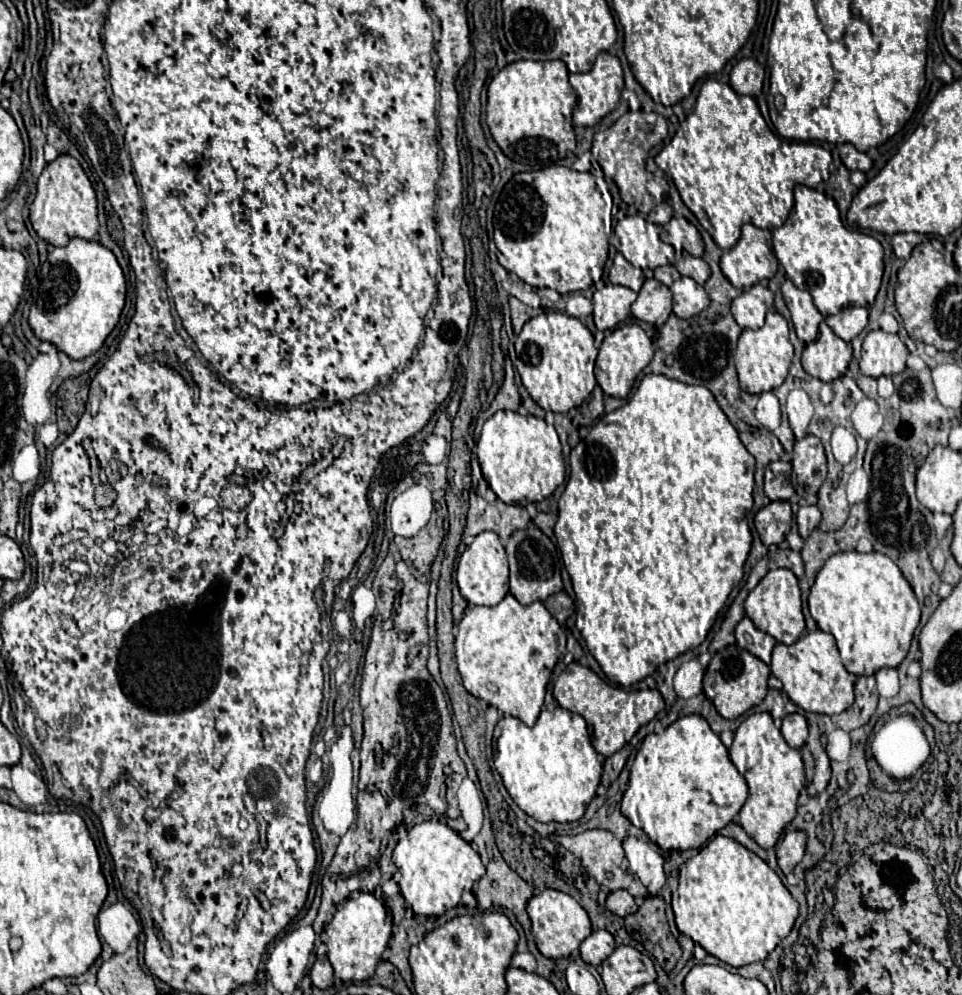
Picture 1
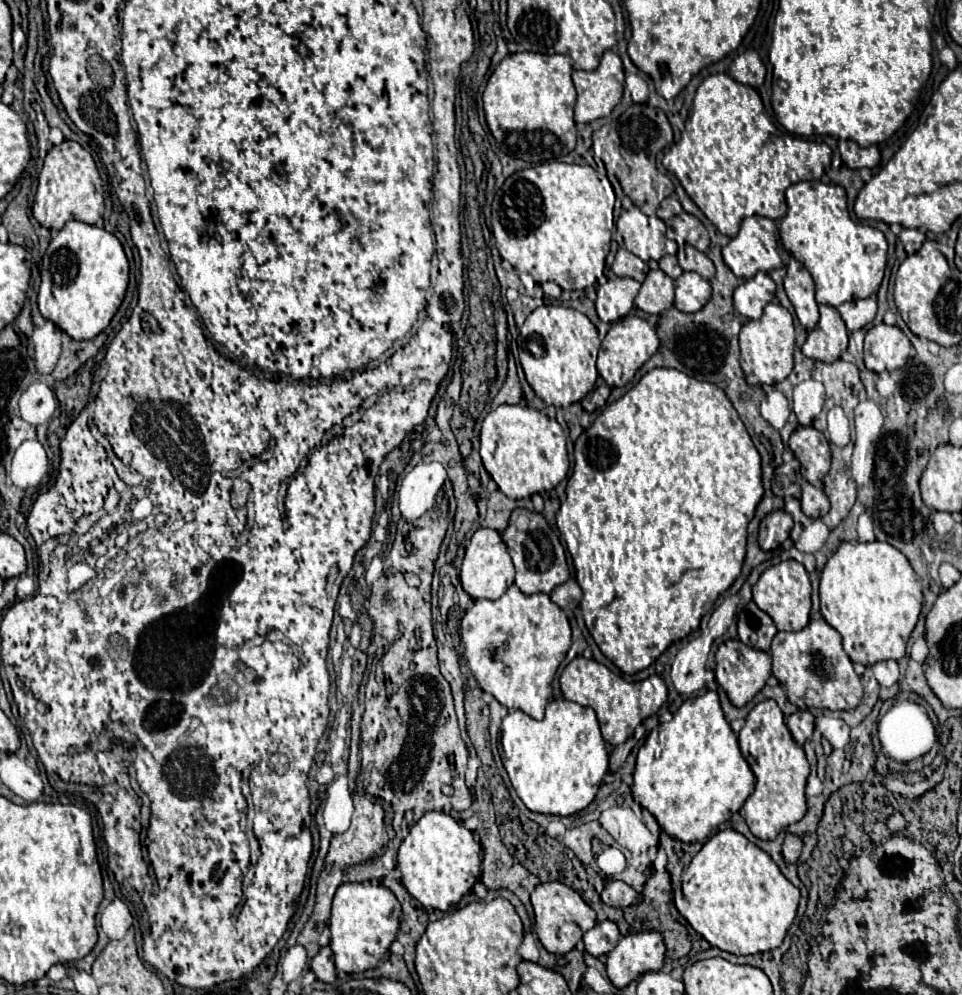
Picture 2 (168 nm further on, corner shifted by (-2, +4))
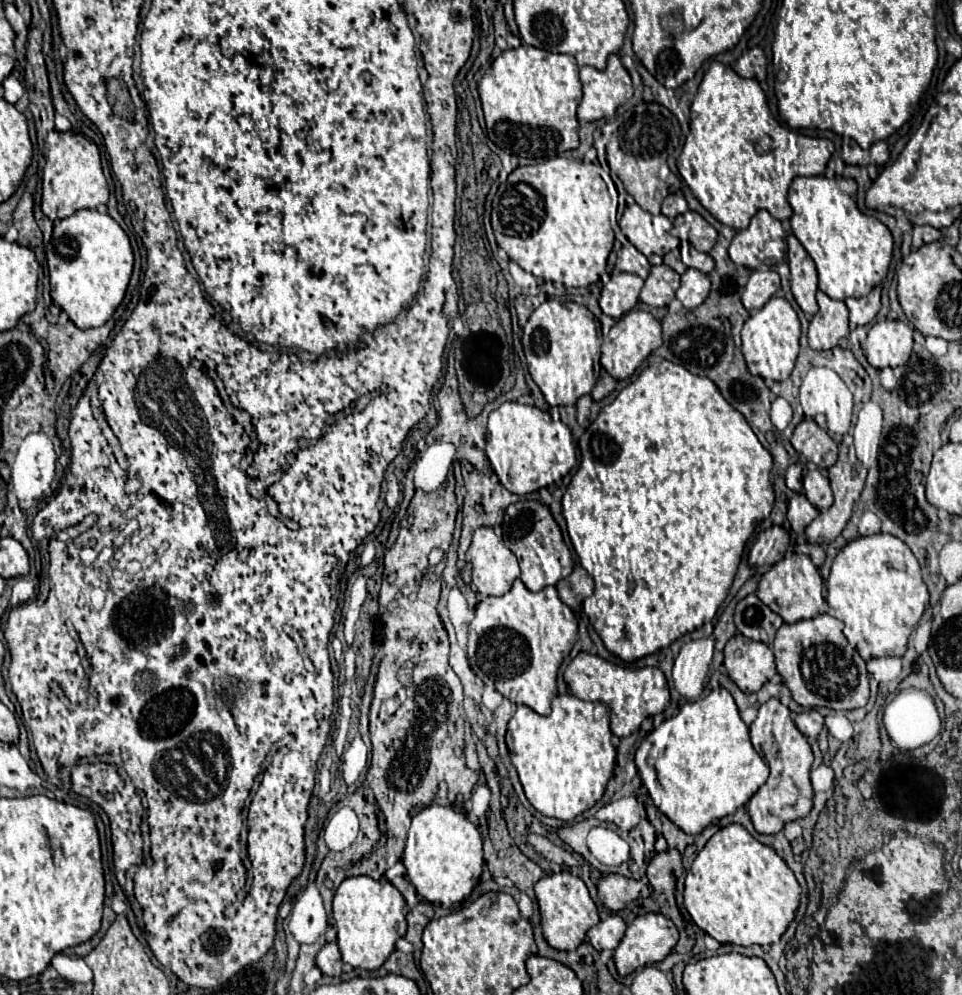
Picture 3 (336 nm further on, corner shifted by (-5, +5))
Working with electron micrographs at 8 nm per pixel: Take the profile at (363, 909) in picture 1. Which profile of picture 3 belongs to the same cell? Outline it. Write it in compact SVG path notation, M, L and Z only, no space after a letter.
M349 877L339 885L333 897L333 919L343 963L369 971L385 963L395 949L395 941L407 931L403 895L389 881L379 883L371 877Z

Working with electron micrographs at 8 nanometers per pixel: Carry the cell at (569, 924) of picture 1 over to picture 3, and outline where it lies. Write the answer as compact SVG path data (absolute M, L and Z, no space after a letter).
M557 873L557 875L547 875L539 879L539 883L535 885L535 897L541 911L543 935L553 949L575 951L575 947L583 943L587 931L595 923L599 923L599 911L593 899L589 897L585 883L571 873Z

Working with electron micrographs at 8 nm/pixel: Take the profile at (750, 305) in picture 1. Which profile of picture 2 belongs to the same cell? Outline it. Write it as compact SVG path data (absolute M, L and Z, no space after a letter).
M758 272L756 276L752 276L750 280L742 282L736 288L734 306L742 316L756 320L756 318L762 316L764 306L768 302L772 302L774 292L776 292L774 280L766 272Z

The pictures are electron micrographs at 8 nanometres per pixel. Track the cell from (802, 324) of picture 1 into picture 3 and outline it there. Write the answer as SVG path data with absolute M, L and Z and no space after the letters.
M795 235L787 237L787 261L791 267L791 291L795 301L799 303L801 311L807 315L815 315L819 311L815 293L817 293L817 269L813 259L807 255L803 245L797 241Z

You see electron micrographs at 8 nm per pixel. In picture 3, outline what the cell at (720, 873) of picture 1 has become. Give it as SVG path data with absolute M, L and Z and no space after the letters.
M731 823L719 829L707 841L703 851L695 857L693 865L686 872L683 905L689 911L691 919L697 923L697 927L709 933L719 943L749 947L749 945L779 943L781 935L787 931L789 923L795 919L795 913L799 907L799 895L801 895L801 887L793 871L787 867L787 863L771 847L751 837L743 825Z

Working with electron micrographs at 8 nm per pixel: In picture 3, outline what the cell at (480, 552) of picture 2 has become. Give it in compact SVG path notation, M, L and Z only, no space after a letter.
M479 527L467 551L471 585L481 595L505 595L519 577L519 563L493 527Z

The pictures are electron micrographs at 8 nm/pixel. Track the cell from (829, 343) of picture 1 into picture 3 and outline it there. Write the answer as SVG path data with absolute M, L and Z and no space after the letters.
M817 293L819 311L813 315L809 323L809 347L815 351L829 351L839 345L843 337L849 337L849 319L847 319L847 307L843 301L833 301L825 293Z

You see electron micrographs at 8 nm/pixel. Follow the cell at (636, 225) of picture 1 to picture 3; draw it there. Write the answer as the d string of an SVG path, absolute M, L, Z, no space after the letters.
M636 203L623 211L619 226L623 235L647 257L653 254L664 256L680 244L680 240L669 233L673 224L667 217L651 215Z

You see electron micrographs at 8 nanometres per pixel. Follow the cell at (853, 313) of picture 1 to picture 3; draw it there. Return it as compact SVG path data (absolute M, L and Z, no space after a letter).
M875 287L867 297L863 299L845 299L845 305L849 309L849 321L853 327L867 325L875 319L881 308L881 288Z

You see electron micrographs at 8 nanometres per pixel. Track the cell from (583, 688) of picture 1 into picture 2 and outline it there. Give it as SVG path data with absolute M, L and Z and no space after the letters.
M576 656L564 668L560 676L560 688L568 700L578 702L582 706L592 706L596 710L602 736L612 746L626 742L642 720L654 716L660 710L660 706L666 702L666 696L668 696L664 680L656 674L640 682L626 682L622 676L614 674L604 664L596 660L588 660L584 656Z

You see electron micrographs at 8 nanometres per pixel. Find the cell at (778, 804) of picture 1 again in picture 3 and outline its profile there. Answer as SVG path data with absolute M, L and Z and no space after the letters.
M769 699L759 707L759 715L749 731L753 747L759 749L763 761L771 769L765 785L749 801L749 815L757 833L779 833L787 821L805 817L813 807L813 789L809 781L813 753L803 733L791 721L791 711L779 699Z

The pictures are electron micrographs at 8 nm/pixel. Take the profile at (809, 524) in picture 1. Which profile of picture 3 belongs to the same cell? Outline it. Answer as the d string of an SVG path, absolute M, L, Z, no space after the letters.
M811 469L811 471L805 475L803 487L805 487L805 497L809 499L809 503L811 503L815 509L825 511L825 509L831 507L833 495L831 495L829 479L827 479L825 475L821 475L819 469Z

